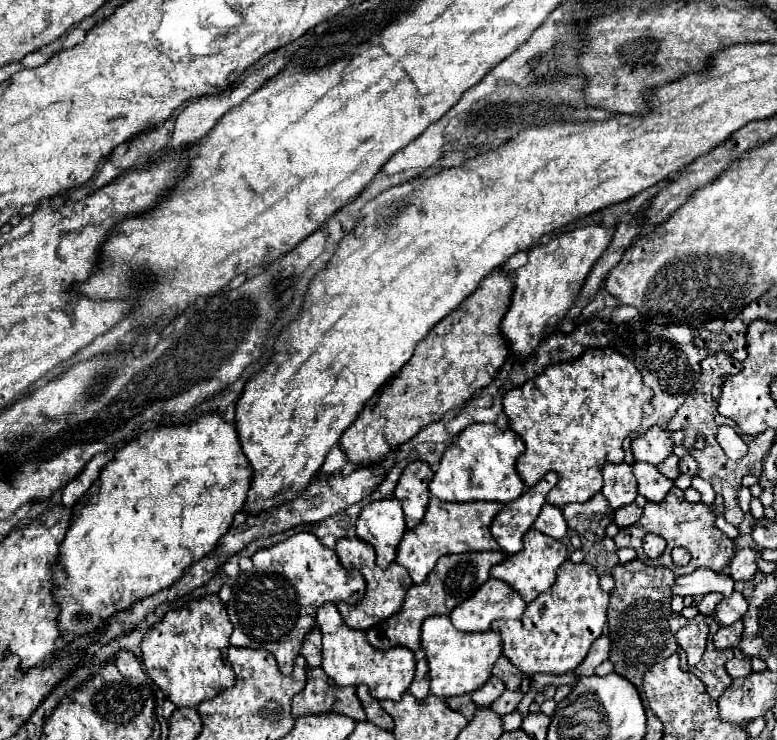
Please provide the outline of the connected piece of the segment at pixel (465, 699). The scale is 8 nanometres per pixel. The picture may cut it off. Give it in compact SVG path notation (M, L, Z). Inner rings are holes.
M463 694L463 696L455 696L455 698L449 698L447 700L447 704L453 708L453 710L457 710L457 712L461 712L467 720L471 720L473 718L473 714L475 714L475 702L471 700L471 694Z

